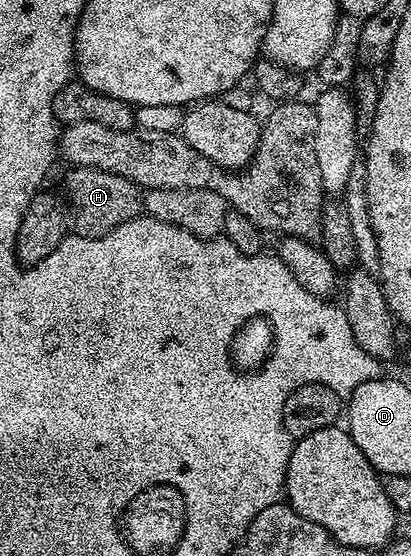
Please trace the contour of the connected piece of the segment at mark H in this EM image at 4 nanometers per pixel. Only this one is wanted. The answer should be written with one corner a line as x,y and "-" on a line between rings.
79,166
68,171
65,178
65,190
69,193
67,206
71,211
71,222
77,225
76,237
102,238
107,236
119,224
138,217
143,210
142,191
131,180
115,172
103,172
95,168

